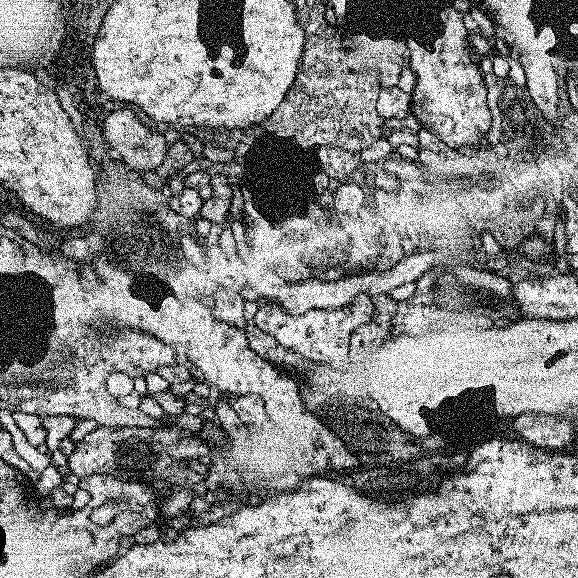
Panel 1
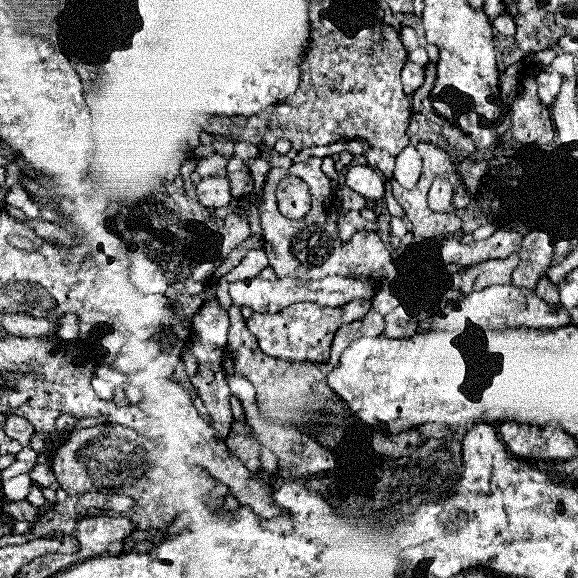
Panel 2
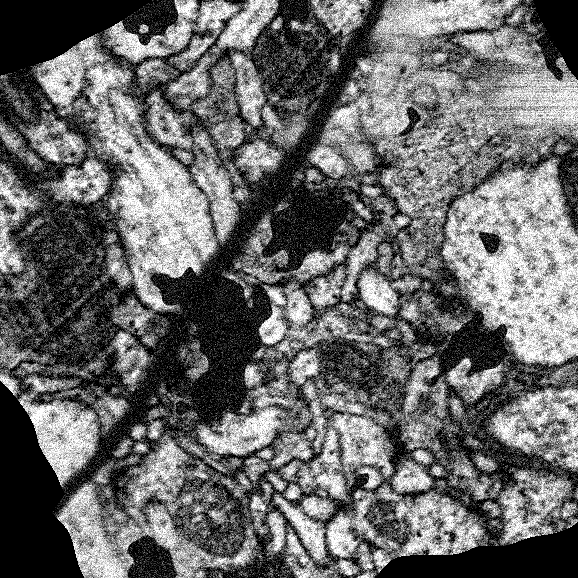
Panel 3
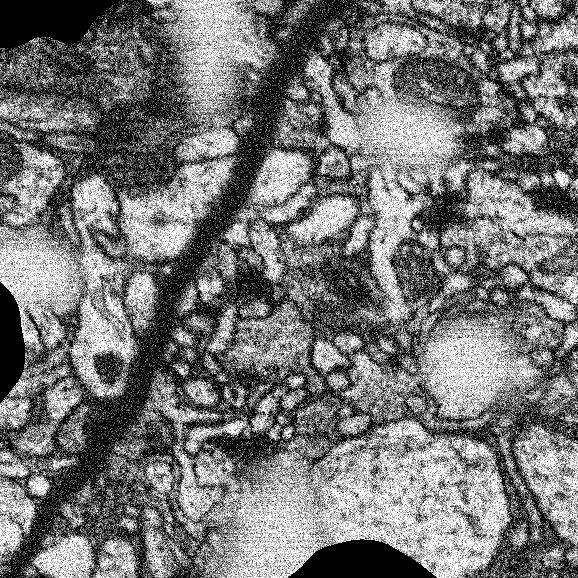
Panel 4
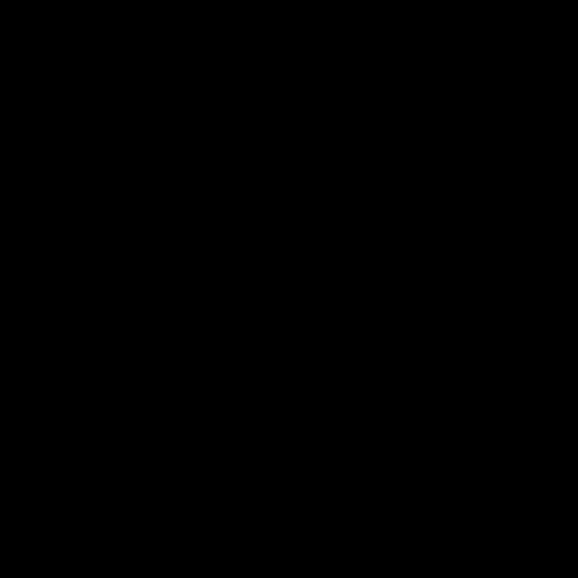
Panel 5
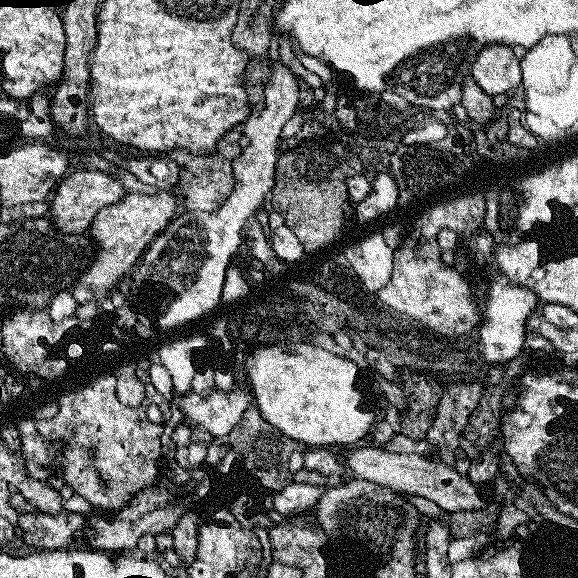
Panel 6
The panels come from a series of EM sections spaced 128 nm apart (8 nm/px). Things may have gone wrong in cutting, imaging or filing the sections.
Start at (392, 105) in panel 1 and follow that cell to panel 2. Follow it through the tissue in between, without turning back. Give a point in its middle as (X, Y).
(413, 76)

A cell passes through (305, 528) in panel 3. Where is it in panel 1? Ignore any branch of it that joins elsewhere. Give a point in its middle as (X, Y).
(121, 385)

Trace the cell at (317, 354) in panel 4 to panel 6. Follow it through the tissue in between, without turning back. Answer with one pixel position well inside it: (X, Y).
(289, 249)

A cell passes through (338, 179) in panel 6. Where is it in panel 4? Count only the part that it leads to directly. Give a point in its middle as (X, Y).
(281, 341)

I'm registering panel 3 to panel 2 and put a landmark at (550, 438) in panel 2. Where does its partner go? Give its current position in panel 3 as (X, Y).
(47, 125)

